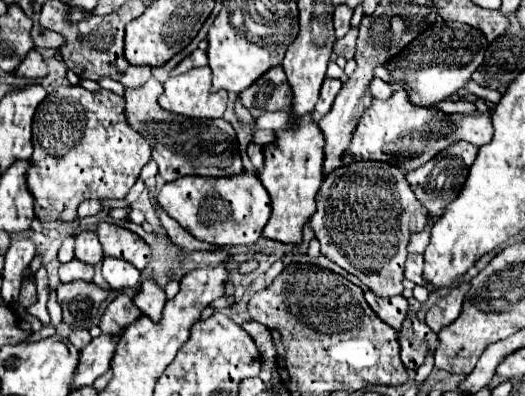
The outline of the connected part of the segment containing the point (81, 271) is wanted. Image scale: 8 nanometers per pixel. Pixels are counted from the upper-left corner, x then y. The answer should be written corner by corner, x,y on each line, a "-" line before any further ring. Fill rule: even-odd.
77,259
69,261
69,263
63,263
59,267
59,277
61,281
75,281
75,279
83,279
83,281
93,281
93,267
91,265
85,265

